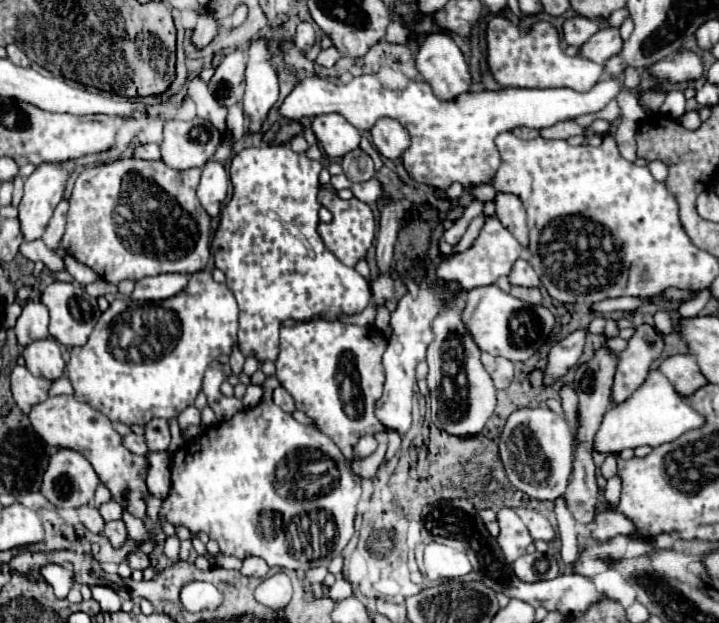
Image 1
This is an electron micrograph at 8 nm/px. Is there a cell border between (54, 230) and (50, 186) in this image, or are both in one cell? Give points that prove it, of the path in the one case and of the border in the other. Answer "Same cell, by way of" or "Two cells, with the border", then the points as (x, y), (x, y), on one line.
Two cells, with the border (41, 238), (50, 218), (53, 216), (56, 206), (59, 204), (62, 196), (66, 194)

